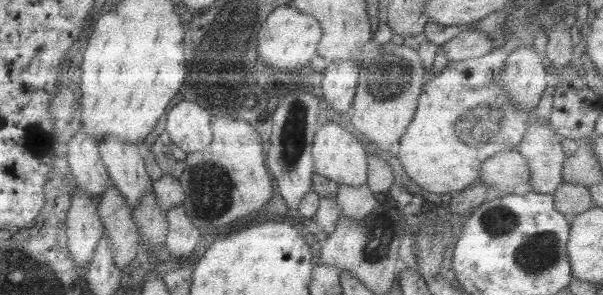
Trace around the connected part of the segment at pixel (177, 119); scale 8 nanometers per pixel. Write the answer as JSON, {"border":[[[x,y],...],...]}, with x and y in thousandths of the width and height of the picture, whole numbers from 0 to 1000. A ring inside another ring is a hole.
{"border":[[[294,346],[277,369],[274,403],[280,475],[308,525],[338,508],[350,481],[347,386],[323,346]]]}

